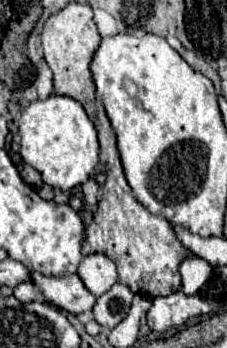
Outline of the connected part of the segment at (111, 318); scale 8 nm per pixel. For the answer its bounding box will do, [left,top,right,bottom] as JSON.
[94,284,134,330]

